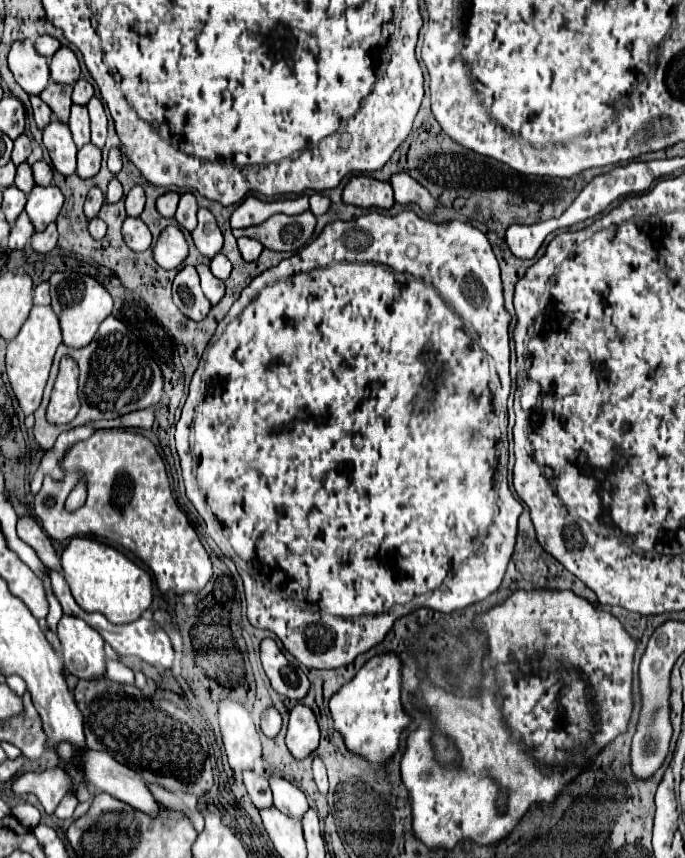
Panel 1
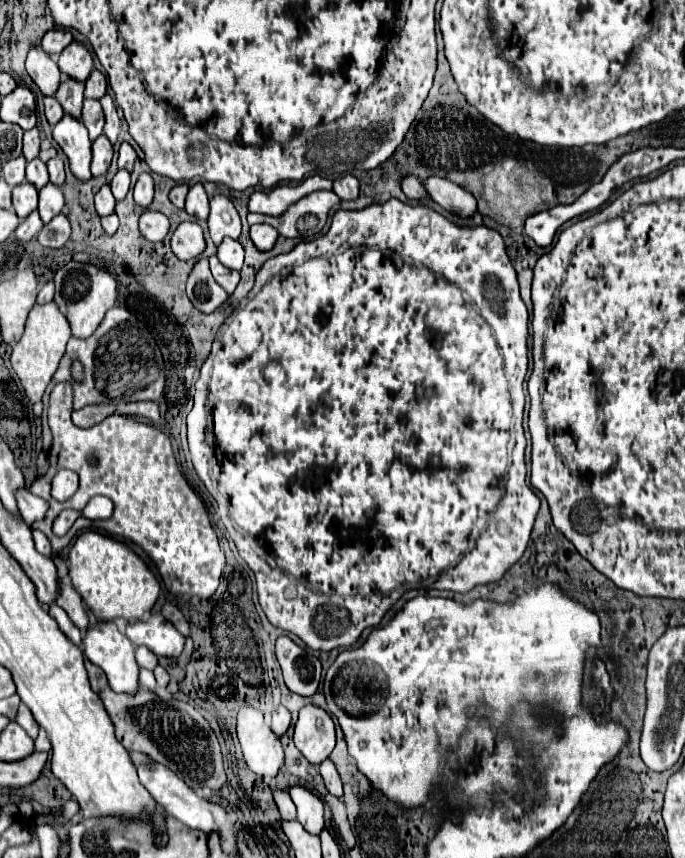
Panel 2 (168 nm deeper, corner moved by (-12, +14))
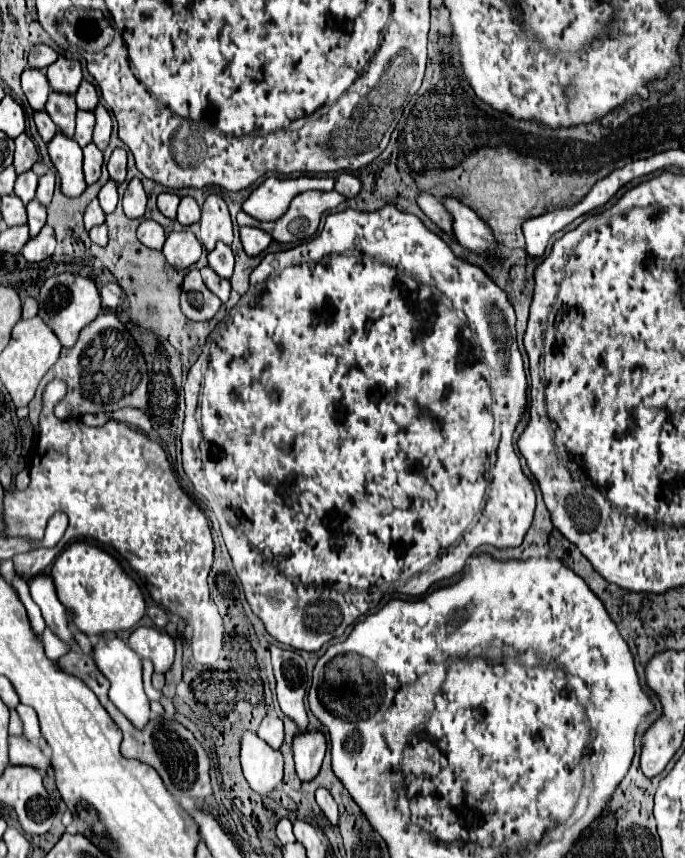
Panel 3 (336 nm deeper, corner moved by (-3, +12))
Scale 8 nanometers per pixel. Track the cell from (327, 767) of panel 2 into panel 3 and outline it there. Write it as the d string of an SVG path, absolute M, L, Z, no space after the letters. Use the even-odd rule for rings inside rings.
M319 788L319 790L317 790L317 804L319 804L321 812L325 814L325 818L327 818L333 826L337 826L339 812L337 812L337 804L335 804L333 796L329 794L329 790L325 790L325 788Z

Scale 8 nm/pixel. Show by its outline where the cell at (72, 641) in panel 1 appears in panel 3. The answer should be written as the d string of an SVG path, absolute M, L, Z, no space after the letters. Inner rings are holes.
M111 636L111 640L101 638L99 646L95 646L93 650L93 658L99 666L99 670L103 672L103 676L111 682L109 688L109 700L129 718L129 722L135 728L145 728L147 722L151 720L151 708L149 708L149 698L143 690L143 666L141 666L141 658L127 648L127 644L121 638Z

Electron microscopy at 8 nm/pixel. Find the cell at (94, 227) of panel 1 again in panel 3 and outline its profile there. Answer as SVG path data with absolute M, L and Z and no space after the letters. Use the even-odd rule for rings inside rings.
M105 224L91 228L89 236L91 236L91 240L93 240L95 244L99 244L99 246L107 246L107 226L105 226Z

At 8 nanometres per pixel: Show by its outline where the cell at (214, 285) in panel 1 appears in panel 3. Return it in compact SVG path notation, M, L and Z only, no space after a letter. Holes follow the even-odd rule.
M209 266L201 268L201 274L203 274L203 282L207 284L207 288L221 300L221 302L227 302L229 300L229 292L231 292L231 282L217 276Z

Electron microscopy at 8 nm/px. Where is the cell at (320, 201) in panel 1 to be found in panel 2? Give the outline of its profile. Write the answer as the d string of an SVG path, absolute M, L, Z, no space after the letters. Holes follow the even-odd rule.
M346 174L338 180L334 180L334 194L338 194L340 200L356 200L358 196L358 180L352 174Z

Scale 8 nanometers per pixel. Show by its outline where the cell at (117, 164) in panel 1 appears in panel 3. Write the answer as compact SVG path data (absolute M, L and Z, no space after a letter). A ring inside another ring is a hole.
M121 148L113 150L113 154L107 162L107 170L109 170L111 180L115 180L117 184L121 184L125 180L125 174L127 174L127 154L125 154L125 150L121 150Z

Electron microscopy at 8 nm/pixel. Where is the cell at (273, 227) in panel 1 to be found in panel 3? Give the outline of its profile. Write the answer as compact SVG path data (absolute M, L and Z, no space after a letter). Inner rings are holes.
M303 192L293 198L289 210L275 222L261 222L245 214L243 210L237 214L239 226L255 226L273 236L277 242L307 242L317 232L319 218L323 212L345 202L343 194L331 192Z

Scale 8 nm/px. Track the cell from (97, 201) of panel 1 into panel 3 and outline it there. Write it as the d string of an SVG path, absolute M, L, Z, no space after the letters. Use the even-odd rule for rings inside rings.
M93 200L93 202L87 206L87 210L85 210L85 228L91 230L93 226L99 226L99 224L103 224L103 222L105 222L105 214L103 214L99 202Z

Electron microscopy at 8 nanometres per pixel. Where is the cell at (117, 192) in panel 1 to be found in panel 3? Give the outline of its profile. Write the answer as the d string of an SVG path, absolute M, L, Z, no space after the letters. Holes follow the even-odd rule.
M109 180L101 188L101 192L99 192L99 204L101 204L105 214L111 214L115 210L115 206L117 206L117 184L113 180Z

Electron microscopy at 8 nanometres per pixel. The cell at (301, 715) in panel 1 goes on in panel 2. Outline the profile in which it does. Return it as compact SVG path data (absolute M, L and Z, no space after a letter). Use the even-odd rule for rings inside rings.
M304 706L294 726L294 744L312 764L326 760L336 744L330 714L316 706Z

